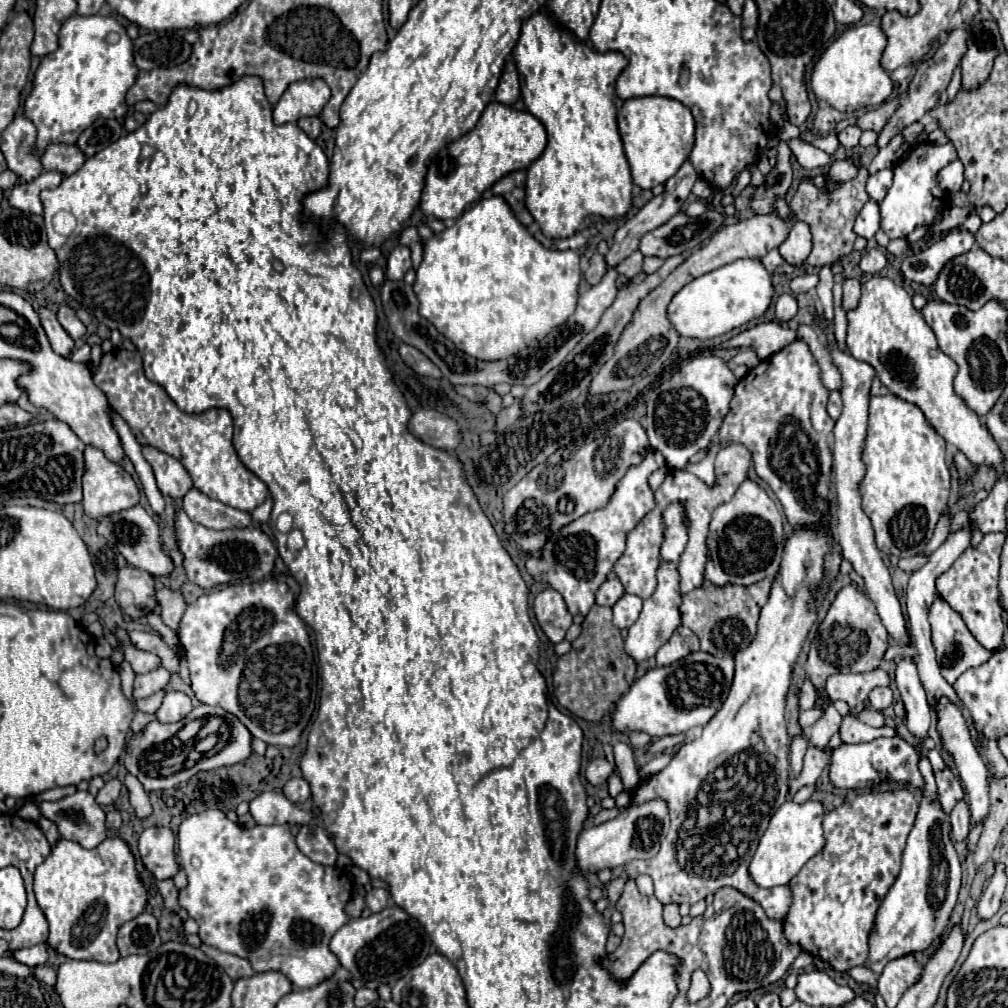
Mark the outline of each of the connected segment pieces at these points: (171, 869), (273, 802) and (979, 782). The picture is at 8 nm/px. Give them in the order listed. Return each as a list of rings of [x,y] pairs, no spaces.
[[[150,827],[138,839],[138,849],[144,865],[154,873],[156,879],[172,879],[180,865],[174,853],[176,837],[168,827]]]
[[[268,791],[250,801],[250,813],[258,825],[302,825],[306,823],[306,811],[292,805],[284,793]]]
[[[938,697],[932,705],[932,709],[936,711],[936,729],[938,729],[938,735],[940,735],[940,741],[942,741],[942,747],[944,751],[950,755],[952,759],[952,765],[954,769],[958,771],[960,775],[960,781],[964,785],[964,791],[968,795],[968,803],[970,803],[970,825],[978,825],[982,823],[986,817],[988,817],[988,811],[990,811],[990,797],[988,797],[988,769],[986,769],[986,763],[982,759],[982,755],[978,753],[972,737],[970,737],[970,731],[968,731],[968,725],[966,725],[966,719],[964,719],[964,713],[962,709],[952,703],[950,699],[946,697]]]

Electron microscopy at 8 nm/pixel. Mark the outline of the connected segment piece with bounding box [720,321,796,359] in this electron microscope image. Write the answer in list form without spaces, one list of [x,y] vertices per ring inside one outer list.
[[[768,321],[768,323],[758,323],[732,339],[724,341],[721,348],[750,347],[758,355],[758,359],[768,359],[770,355],[778,353],[784,349],[784,345],[790,345],[796,339],[796,331],[786,327],[784,323],[778,321]]]

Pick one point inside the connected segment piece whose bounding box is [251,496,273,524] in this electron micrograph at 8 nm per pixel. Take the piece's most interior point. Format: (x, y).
(261, 514)

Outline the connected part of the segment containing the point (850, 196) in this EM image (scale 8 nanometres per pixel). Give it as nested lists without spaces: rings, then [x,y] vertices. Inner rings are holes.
[[[850,157],[850,161],[858,167],[858,175],[850,181],[844,183],[836,183],[836,187],[832,191],[828,191],[828,187],[818,187],[812,183],[812,179],[802,179],[802,183],[798,185],[792,201],[790,201],[790,211],[792,211],[792,219],[804,221],[810,225],[810,233],[812,233],[812,251],[808,255],[808,259],[802,265],[812,265],[812,267],[824,267],[824,265],[834,265],[838,263],[842,257],[850,255],[854,249],[854,241],[856,241],[856,233],[852,231],[854,221],[860,213],[860,209],[864,207],[864,203],[870,199],[866,193],[866,179],[868,179],[868,169],[858,161],[858,157]]]

